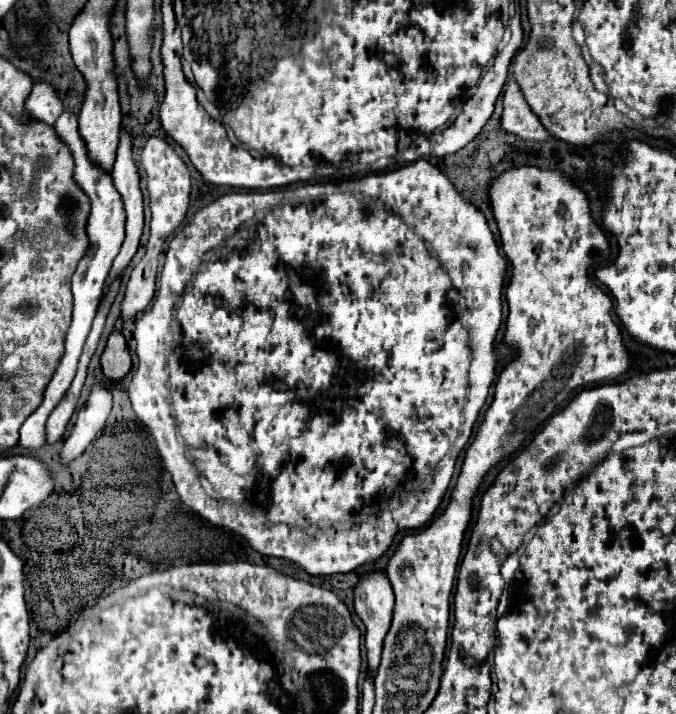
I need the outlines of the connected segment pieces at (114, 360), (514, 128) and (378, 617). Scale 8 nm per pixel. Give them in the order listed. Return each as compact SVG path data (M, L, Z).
M112 332L108 338L108 344L100 356L100 366L104 376L110 382L118 382L122 380L130 368L132 368L132 360L130 360L130 352L128 352L128 344L126 338L122 336L122 332Z
M508 80L504 86L504 112L502 112L502 128L512 132L524 140L548 140L552 138L536 114L530 110L528 102L524 100L518 84Z
M380 572L368 574L354 590L354 608L366 626L368 672L374 678L380 664L384 636L392 624L394 594L390 582Z

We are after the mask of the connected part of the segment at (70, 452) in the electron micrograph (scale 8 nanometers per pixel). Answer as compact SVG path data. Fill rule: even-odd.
M102 384L94 386L86 406L78 412L70 438L66 438L66 442L64 442L64 448L60 452L60 464L70 464L72 460L82 456L86 446L104 428L104 422L106 422L110 410L112 410L110 392Z

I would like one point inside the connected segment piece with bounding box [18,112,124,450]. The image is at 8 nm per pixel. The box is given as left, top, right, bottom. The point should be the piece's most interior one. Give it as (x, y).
(105, 227)

